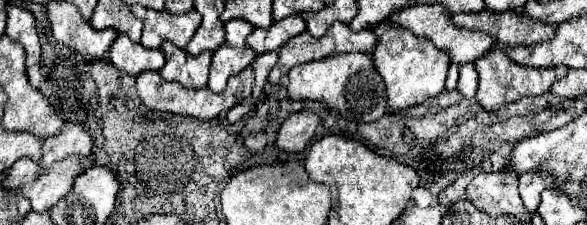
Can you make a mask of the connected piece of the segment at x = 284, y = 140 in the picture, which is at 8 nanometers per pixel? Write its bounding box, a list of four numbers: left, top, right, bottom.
[274,109,320,153]

